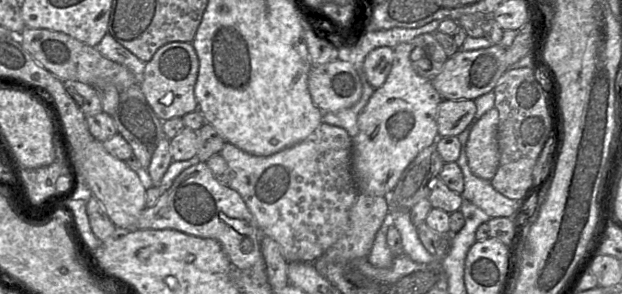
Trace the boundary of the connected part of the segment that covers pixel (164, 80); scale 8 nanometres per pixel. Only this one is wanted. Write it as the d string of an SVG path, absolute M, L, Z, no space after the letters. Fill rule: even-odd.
M171 42L160 47L152 59L145 64L140 88L159 119L170 120L198 110L194 94L199 60L192 43Z

